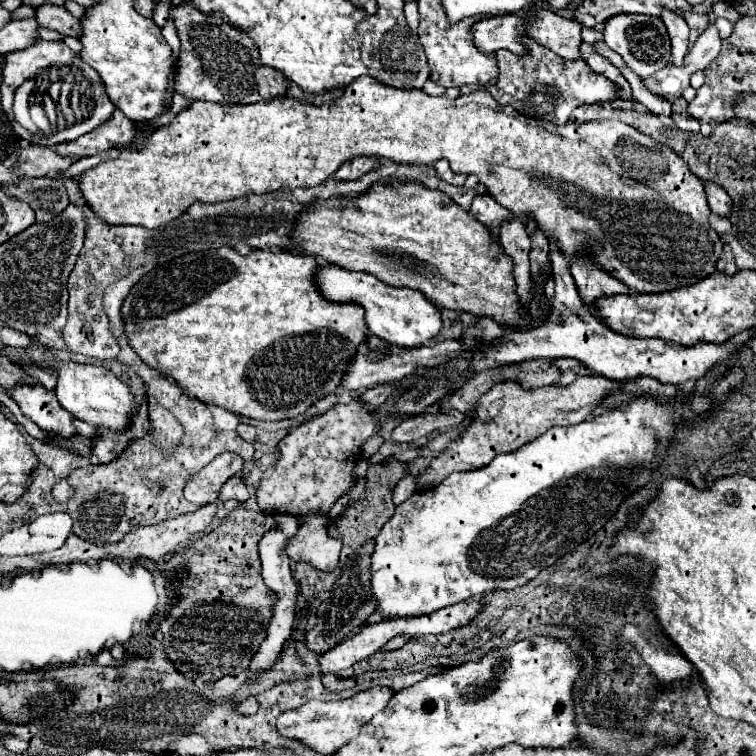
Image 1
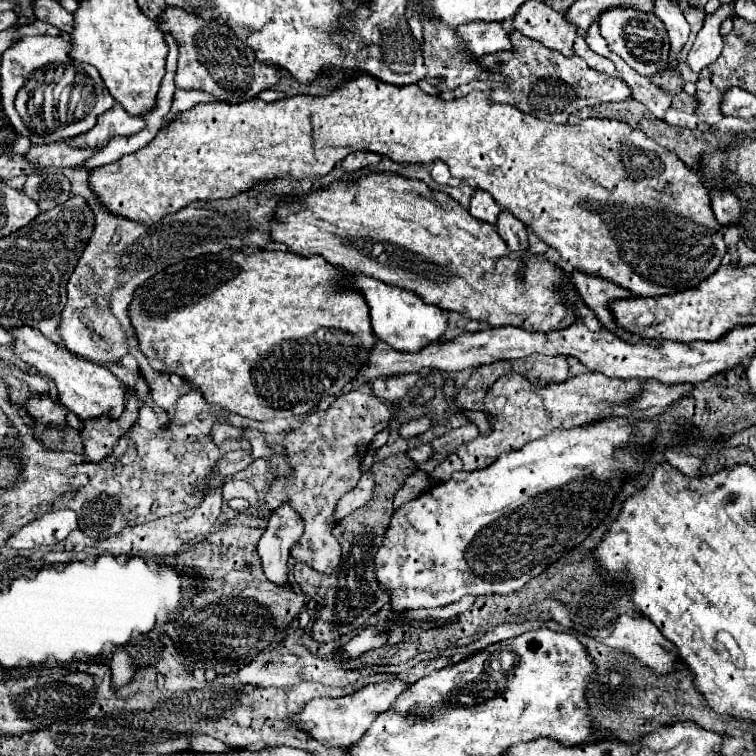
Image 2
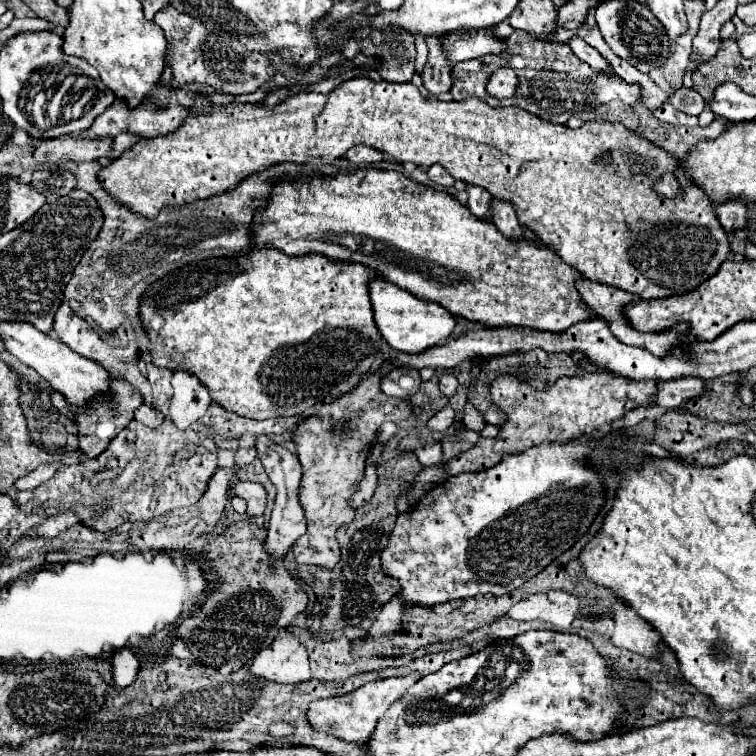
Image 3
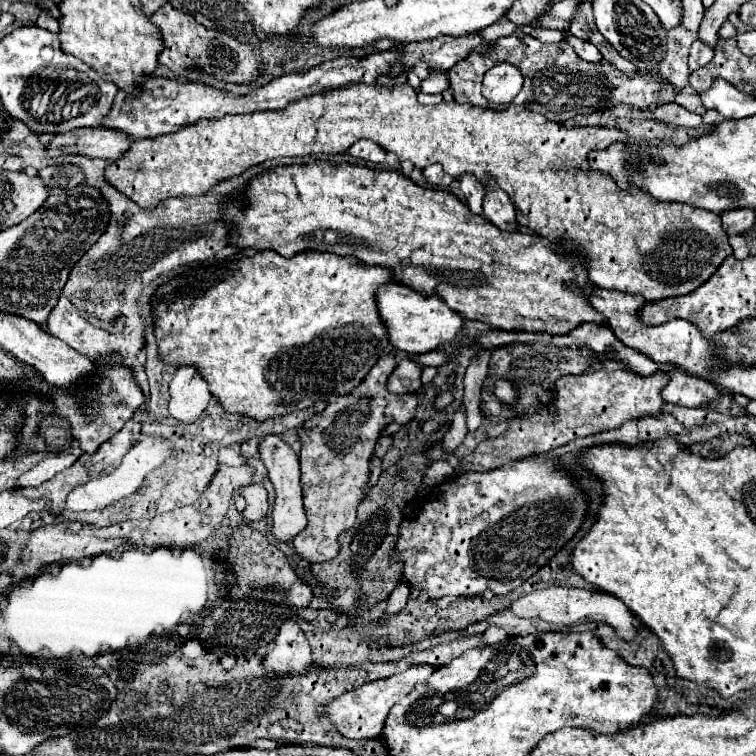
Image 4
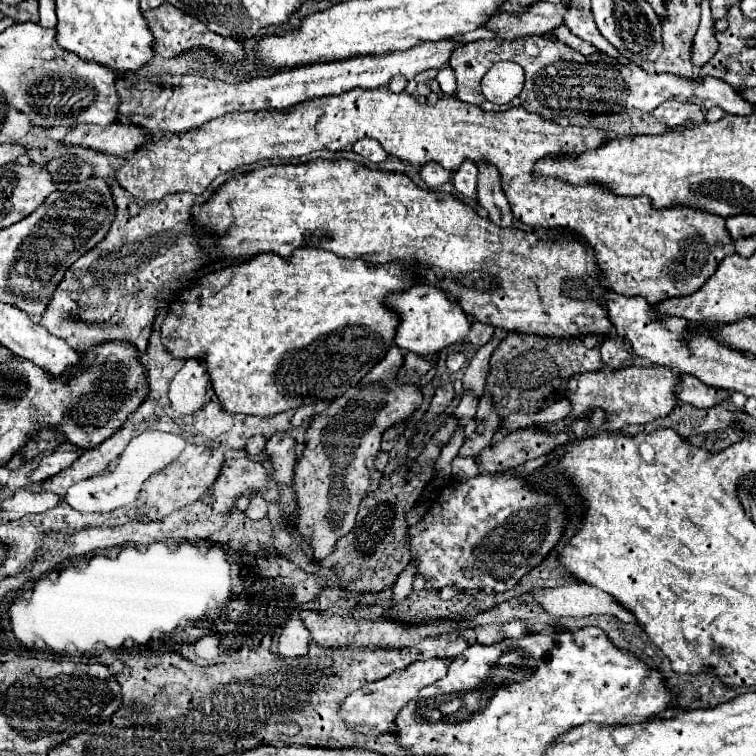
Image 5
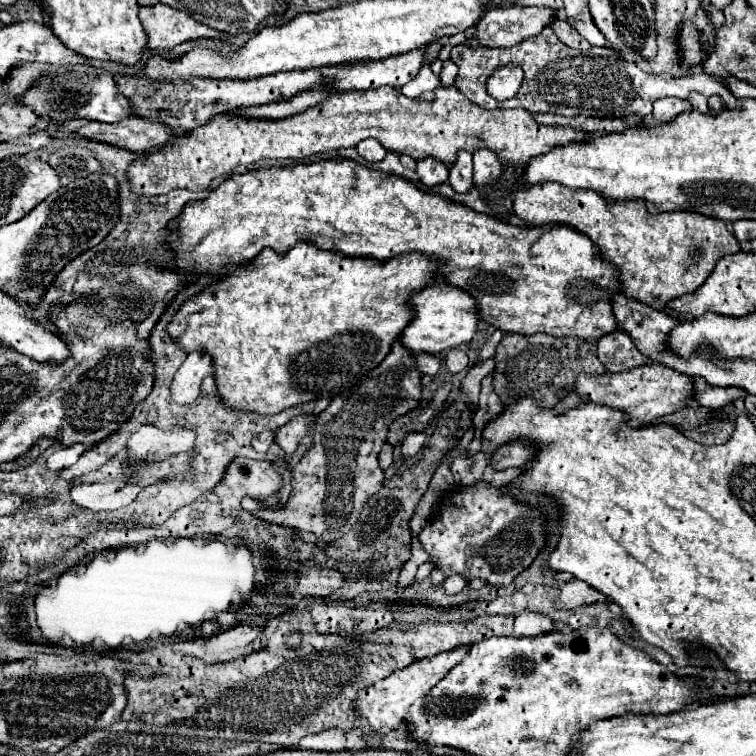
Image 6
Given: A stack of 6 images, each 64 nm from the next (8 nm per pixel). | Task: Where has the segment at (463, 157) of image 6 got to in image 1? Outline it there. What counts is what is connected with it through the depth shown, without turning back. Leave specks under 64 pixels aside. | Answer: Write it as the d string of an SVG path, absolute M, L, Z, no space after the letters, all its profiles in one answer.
M478 194L472 202L470 214L480 220L484 226L490 228L490 232L498 238L498 226L504 220L510 220L512 214L508 214L508 210L504 210L504 206L500 206L490 194Z

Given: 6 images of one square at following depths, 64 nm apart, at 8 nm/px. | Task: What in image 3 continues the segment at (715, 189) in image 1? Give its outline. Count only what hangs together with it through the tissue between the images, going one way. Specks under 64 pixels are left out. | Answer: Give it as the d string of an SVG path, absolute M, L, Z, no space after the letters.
M740 200L724 202L724 204L718 204L716 216L718 216L722 228L726 230L726 234L732 234L734 230L740 230L746 226L744 222L748 220L748 208Z

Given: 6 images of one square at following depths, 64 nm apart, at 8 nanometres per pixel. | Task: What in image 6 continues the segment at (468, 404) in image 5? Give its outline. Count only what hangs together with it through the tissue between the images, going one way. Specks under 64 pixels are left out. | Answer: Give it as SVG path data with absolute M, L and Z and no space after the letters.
M488 358L488 360L482 360L482 362L476 362L466 378L462 380L462 388L466 390L466 396L468 396L468 404L470 406L478 406L478 392L480 392L480 382L486 374L490 374L494 370L494 358Z

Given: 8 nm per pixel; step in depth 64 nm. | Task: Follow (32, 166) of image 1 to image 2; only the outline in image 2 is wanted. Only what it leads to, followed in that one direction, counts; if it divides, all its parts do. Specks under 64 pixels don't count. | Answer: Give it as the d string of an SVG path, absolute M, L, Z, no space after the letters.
M64 140L52 142L52 144L34 144L28 152L26 158L34 164L38 162L40 168L46 166L82 166L88 158L92 158L100 148L74 148L66 144Z

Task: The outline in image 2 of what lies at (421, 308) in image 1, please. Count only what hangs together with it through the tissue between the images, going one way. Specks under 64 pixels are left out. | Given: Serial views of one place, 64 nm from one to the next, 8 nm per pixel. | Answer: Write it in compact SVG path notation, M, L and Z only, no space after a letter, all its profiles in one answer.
M364 274L350 276L346 284L352 288L358 288L364 294L364 298L370 306L370 320L372 320L374 334L396 350L404 350L404 352L422 350L424 346L438 342L448 328L448 312L444 312L442 308L438 308L434 304L426 304L414 292L384 284L376 278L364 276Z

